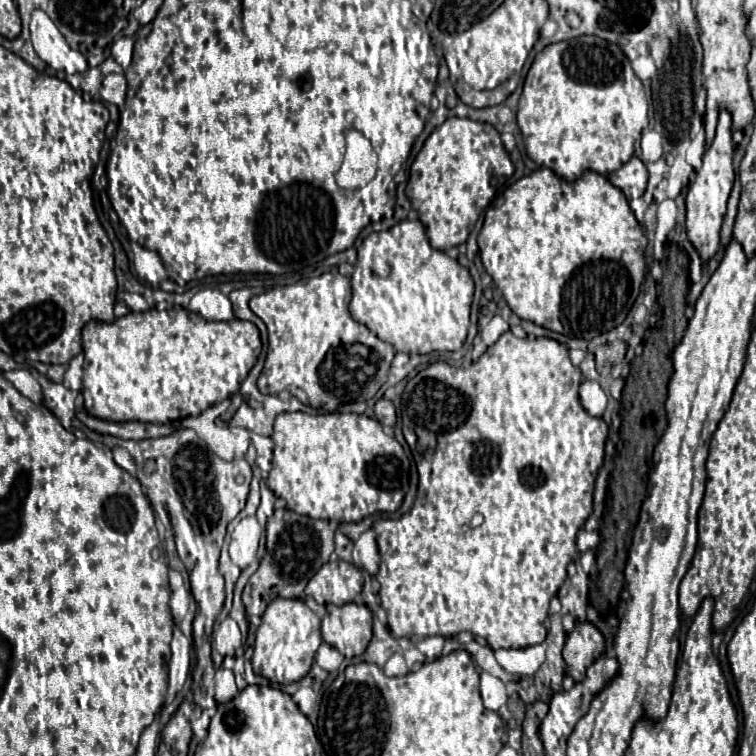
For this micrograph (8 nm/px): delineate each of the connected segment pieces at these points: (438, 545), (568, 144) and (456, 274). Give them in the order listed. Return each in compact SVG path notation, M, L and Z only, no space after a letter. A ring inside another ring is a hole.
M511 332L503 334L495 346L491 348L475 362L469 370L465 370L463 388L453 388L453 370L445 362L435 362L429 368L421 370L413 380L407 382L405 392L401 396L401 410L403 410L403 435L411 448L416 460L419 482L415 504L413 508L397 518L381 518L375 522L373 530L377 534L377 546L381 556L377 580L381 584L379 598L381 606L387 610L387 626L391 628L391 634L395 638L407 638L413 644L419 642L425 636L443 634L445 638L451 638L463 630L473 632L475 636L481 636L487 640L487 644L493 650L499 648L527 648L533 644L541 644L545 640L545 620L549 616L549 602L553 596L557 596L559 586L567 578L567 564L579 556L575 548L575 536L579 528L585 524L585 520L593 512L593 486L597 478L597 470L603 464L603 450L608 437L608 425L603 418L595 418L585 412L585 408L579 402L579 384L581 384L581 370L571 364L569 352L565 346L561 346L557 340L547 336L528 336L519 338ZM415 420L423 420L423 426L429 432L443 432L447 436L435 436L437 446L431 453L425 456L416 451L417 432L415 432ZM473 517L481 517L483 522L478 522L477 527L470 527Z
M579 36L565 42L545 46L533 60L523 94L517 108L517 124L521 128L527 156L537 166L551 168L565 180L579 178L585 170L599 174L611 174L619 170L635 150L635 143L641 138L641 130L647 126L649 101L641 80L635 76L629 58L617 44L611 44L597 36Z
M403 220L385 232L373 232L363 240L357 250L355 272L351 276L353 296L349 302L349 312L353 320L363 322L377 338L395 346L397 352L405 354L429 354L459 350L467 338L470 325L471 300L474 283L471 274L457 260L449 258L445 252L435 250L419 220Z

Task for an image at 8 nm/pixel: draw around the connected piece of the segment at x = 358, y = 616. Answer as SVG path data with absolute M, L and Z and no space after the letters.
M329 604L321 622L321 634L327 644L353 658L365 652L371 640L371 622L371 610L365 604Z

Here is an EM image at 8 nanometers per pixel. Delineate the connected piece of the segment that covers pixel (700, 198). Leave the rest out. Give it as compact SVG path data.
M721 110L719 124L717 124L717 136L713 144L707 148L703 156L703 166L697 172L695 184L689 186L685 204L687 204L687 236L695 250L699 252L703 264L707 264L715 252L719 250L719 230L723 222L723 214L727 208L727 198L733 188L735 172L733 172L733 142L731 142L731 118L727 110Z

